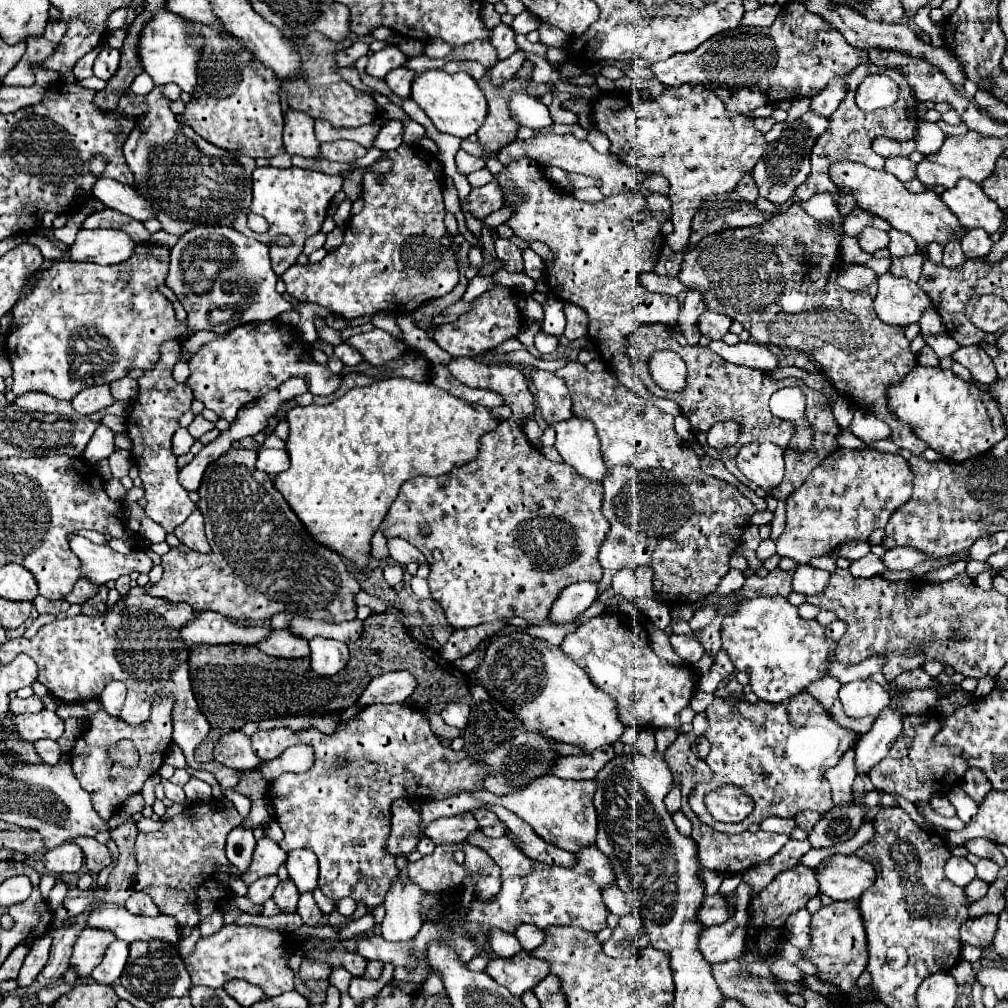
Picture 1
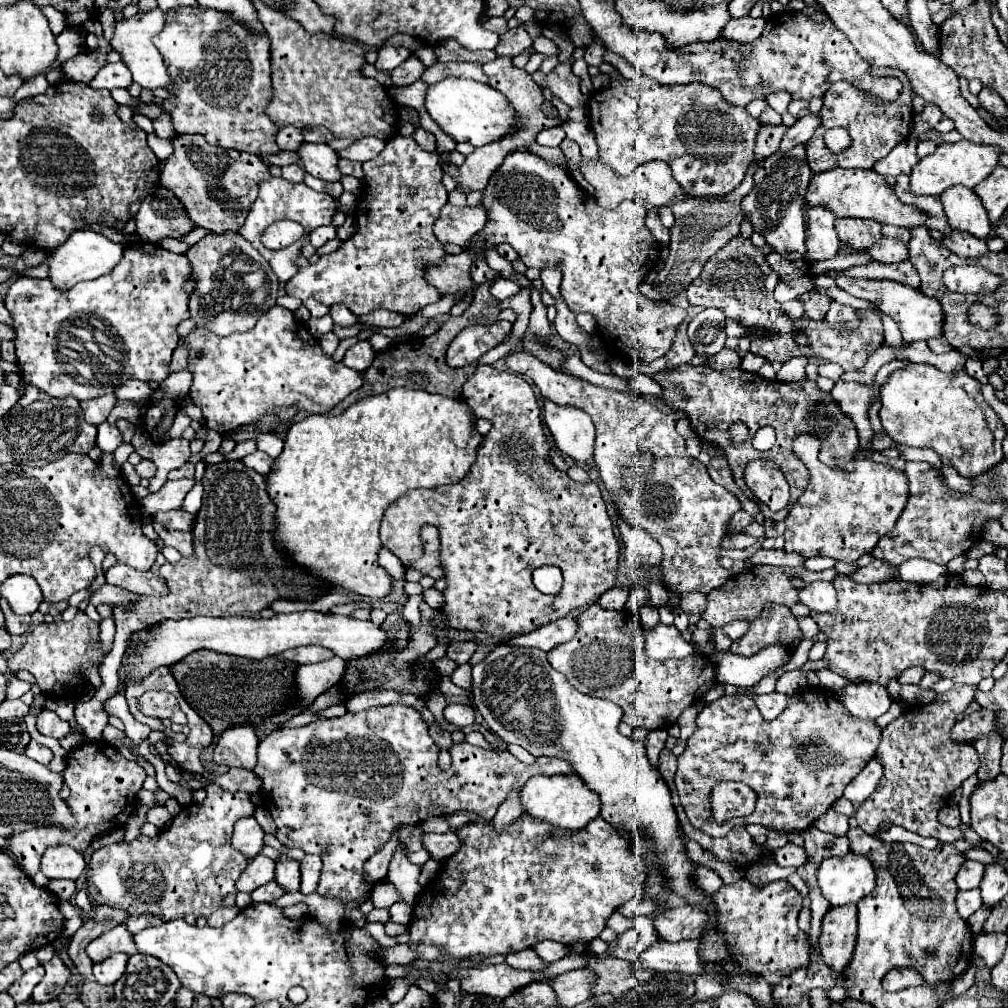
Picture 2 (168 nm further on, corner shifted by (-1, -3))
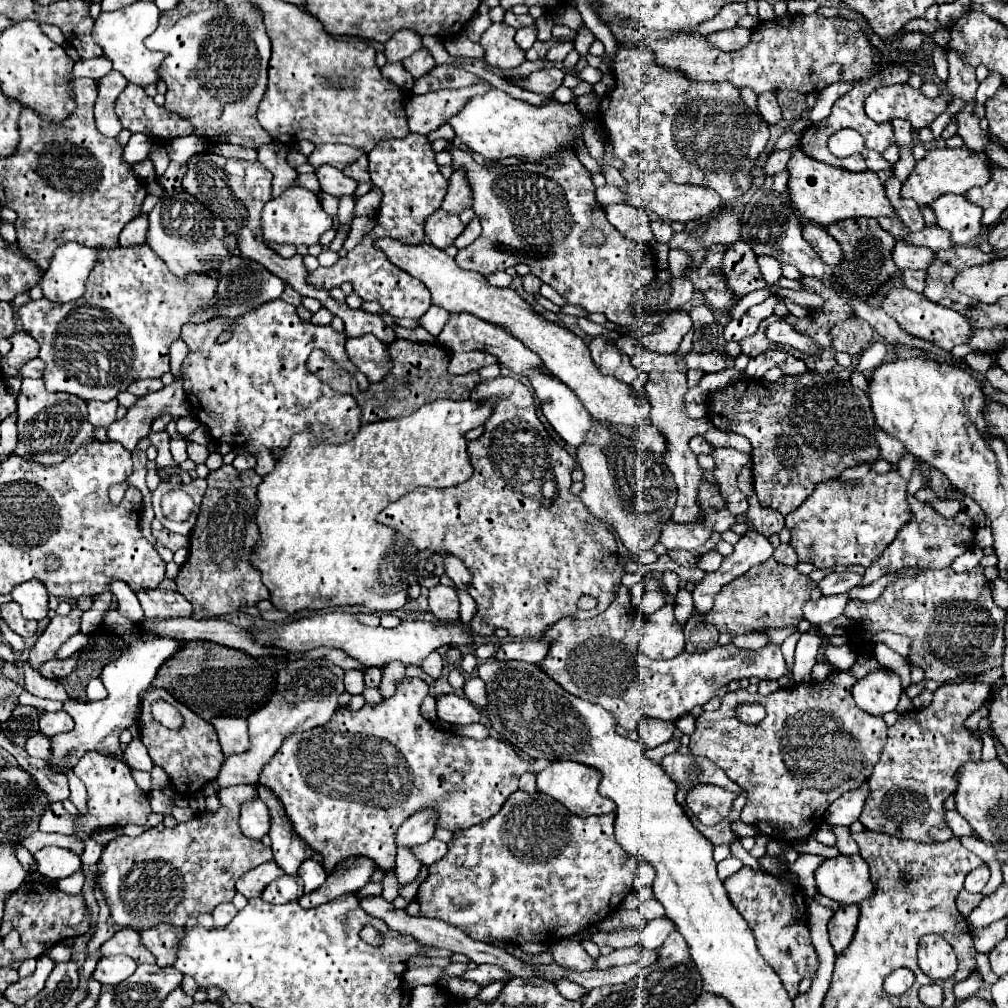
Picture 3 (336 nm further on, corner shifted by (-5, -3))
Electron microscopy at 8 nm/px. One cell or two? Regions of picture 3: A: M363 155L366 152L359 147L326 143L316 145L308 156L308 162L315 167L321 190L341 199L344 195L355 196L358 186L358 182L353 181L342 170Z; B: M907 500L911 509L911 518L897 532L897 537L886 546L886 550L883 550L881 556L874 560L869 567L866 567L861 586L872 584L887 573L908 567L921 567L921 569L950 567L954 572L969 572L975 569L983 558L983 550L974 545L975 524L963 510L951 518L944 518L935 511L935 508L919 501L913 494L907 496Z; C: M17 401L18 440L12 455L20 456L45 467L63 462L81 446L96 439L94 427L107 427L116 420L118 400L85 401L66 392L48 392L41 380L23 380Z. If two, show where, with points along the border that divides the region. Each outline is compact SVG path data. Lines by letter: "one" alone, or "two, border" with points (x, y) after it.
A: two, border (315, 169), (321, 164), (328, 163), (341, 171)
B: two, border (973, 544), (961, 553), (950, 566)
C: two, border (87, 402), (87, 419), (93, 427)

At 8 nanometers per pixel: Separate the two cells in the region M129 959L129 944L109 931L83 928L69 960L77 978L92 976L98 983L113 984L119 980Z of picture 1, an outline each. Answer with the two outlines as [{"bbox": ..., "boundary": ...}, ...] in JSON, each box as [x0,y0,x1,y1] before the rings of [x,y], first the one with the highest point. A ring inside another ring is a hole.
[{"bbox":[69,928,117,978],"boundary":[[[83,928],[76,942],[73,943],[73,953],[69,960],[69,968],[77,974],[77,978],[88,977],[92,970],[104,958],[108,944],[117,937],[109,931]]]},{"bbox":[91,939,129,984],"boundary":[[[123,939],[113,940],[105,951],[104,958],[92,970],[91,978],[98,983],[113,984],[119,980],[129,959],[129,944]]]}]

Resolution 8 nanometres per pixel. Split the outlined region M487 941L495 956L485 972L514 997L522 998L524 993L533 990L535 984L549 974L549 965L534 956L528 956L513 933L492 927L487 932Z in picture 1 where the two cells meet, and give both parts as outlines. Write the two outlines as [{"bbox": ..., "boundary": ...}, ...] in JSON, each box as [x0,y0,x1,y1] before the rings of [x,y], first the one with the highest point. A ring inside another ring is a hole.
[{"bbox":[487,927,522,957],"boundary":[[[492,927],[487,932],[487,941],[497,957],[513,957],[522,951],[522,946],[513,933],[502,931],[497,927]]]},{"bbox":[485,950,549,998],"boundary":[[[522,950],[513,957],[494,956],[485,972],[498,984],[506,987],[511,995],[522,998],[524,993],[533,990],[535,984],[546,978],[549,965],[534,956],[528,956]]]}]

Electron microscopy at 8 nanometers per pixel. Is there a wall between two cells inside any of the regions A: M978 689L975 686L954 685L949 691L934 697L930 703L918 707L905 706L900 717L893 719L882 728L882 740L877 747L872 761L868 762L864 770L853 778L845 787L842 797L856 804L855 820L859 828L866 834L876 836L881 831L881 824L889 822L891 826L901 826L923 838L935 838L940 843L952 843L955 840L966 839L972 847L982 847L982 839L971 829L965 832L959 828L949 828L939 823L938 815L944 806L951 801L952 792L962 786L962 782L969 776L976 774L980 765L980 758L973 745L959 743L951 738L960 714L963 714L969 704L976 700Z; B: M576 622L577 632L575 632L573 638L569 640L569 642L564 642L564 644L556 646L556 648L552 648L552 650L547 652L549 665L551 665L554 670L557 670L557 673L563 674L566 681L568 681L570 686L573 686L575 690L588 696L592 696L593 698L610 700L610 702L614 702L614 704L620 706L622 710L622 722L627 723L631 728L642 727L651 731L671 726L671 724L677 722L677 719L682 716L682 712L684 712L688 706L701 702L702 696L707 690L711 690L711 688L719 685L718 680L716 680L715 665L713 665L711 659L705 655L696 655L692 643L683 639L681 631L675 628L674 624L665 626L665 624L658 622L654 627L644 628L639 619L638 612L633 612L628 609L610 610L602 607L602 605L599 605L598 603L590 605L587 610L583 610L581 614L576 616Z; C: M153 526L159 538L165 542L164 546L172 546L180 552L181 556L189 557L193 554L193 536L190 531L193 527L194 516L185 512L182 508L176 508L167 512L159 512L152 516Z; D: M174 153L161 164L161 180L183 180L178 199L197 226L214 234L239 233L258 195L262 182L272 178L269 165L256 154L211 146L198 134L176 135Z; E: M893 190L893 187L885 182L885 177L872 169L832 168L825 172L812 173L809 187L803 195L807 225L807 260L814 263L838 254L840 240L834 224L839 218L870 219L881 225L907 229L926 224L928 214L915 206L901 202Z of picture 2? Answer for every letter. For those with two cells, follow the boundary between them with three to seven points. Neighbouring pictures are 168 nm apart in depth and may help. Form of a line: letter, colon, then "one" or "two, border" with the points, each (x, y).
A: two, border (874, 759), (881, 766), (881, 777), (872, 792), (862, 802), (856, 804)
B: two, border (644, 628), (643, 644), (647, 656), (664, 660), (694, 653)
C: two, border (153, 520), (159, 521), (169, 529), (189, 531)
D: one
E: two, border (805, 207), (821, 206), (826, 208), (836, 218)

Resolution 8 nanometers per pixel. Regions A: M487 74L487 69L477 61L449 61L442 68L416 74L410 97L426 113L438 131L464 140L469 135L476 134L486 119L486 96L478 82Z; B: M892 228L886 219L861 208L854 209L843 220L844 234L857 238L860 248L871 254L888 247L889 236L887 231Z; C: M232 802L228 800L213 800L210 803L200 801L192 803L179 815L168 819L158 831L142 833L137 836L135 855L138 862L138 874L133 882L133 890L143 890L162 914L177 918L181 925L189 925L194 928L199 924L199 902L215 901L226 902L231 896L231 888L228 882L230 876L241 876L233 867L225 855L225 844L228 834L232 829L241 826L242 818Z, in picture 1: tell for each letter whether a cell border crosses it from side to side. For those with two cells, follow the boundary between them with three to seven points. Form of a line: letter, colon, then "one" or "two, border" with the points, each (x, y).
A: two, border (441, 69), (451, 73), (458, 71), (466, 72), (477, 82)
B: two, border (886, 232), (869, 225), (857, 237)
C: one

